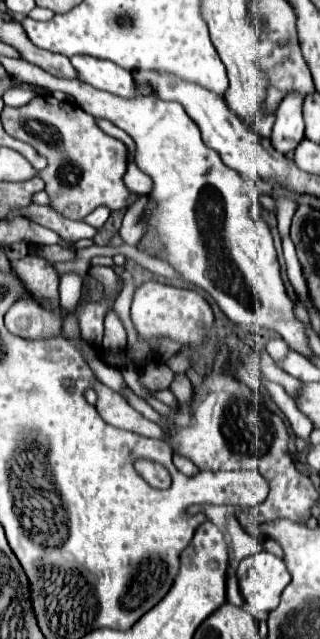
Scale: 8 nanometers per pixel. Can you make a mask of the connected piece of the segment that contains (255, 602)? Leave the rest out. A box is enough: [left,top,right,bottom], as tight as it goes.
[237,551,291,621]

